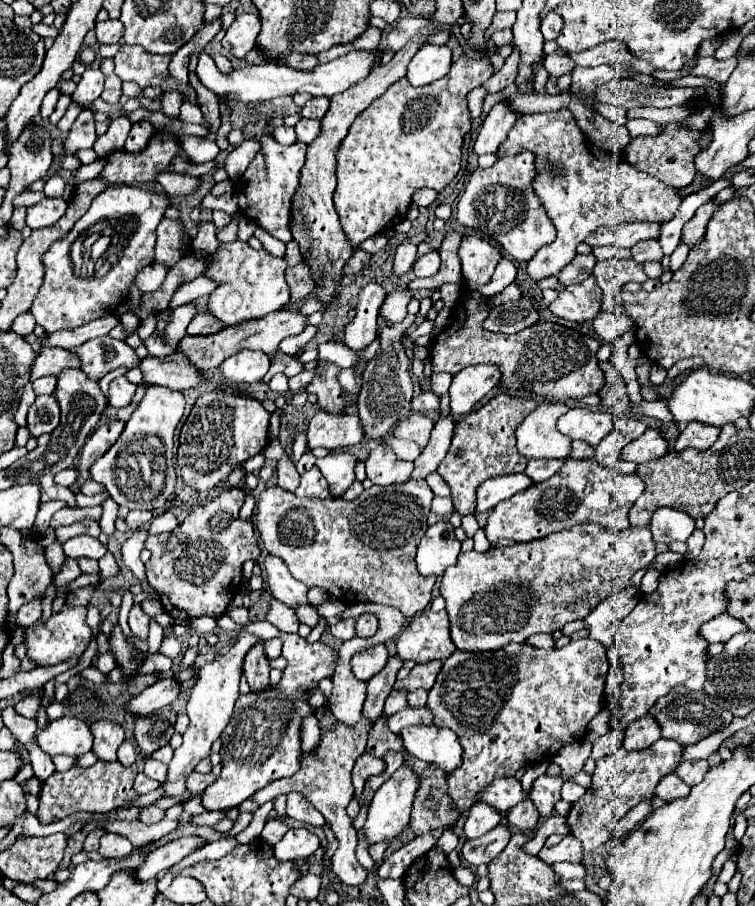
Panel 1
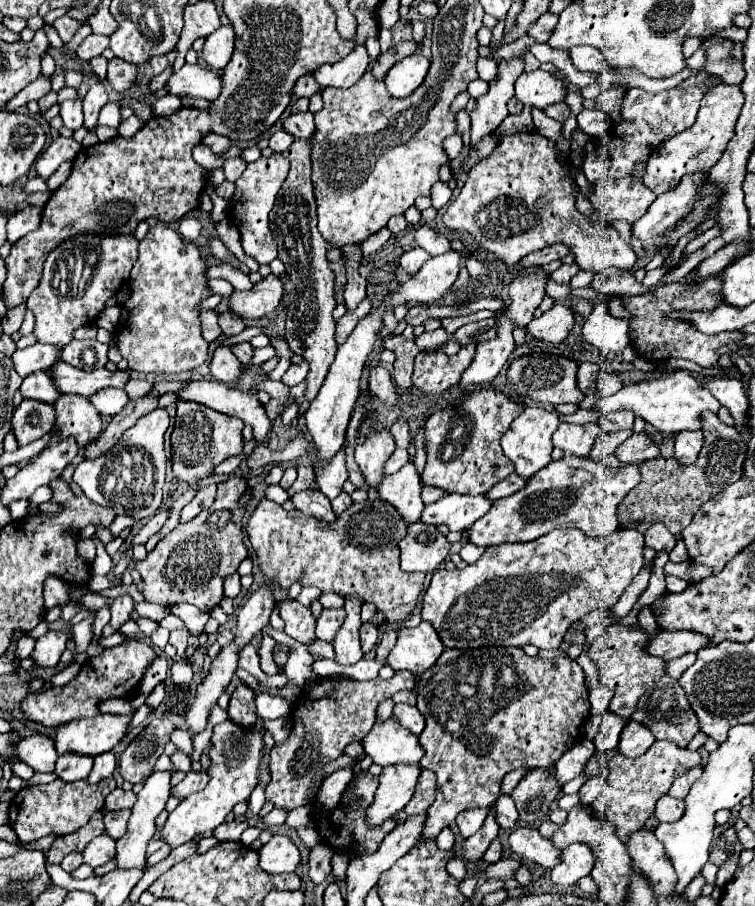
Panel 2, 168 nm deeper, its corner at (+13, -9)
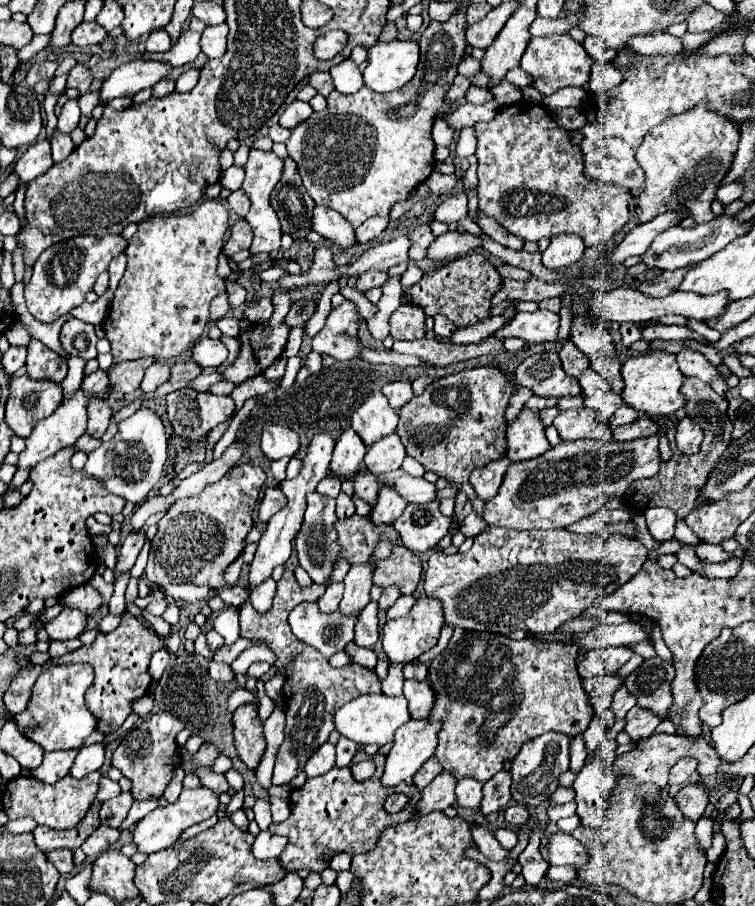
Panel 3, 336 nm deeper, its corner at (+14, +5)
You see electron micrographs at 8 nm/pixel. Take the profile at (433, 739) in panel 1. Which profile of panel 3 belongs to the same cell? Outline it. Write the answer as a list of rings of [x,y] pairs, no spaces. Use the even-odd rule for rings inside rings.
[[[366,694],[366,696],[358,696],[356,700],[344,704],[336,716],[334,716],[334,722],[336,722],[336,730],[366,746],[366,744],[376,744],[376,746],[386,746],[394,740],[394,732],[396,728],[404,726],[406,722],[410,720],[410,714],[408,714],[408,708],[406,708],[406,698],[404,696],[386,696],[386,694]]]

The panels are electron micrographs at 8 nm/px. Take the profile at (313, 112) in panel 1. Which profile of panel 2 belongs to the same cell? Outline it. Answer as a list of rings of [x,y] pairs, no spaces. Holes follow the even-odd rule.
[[[303,112],[303,114],[291,114],[285,122],[283,128],[293,136],[293,138],[309,138],[315,132],[313,124],[313,114]]]

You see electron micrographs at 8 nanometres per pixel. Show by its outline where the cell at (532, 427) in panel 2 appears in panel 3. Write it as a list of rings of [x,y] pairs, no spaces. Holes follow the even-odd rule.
[[[522,408],[516,420],[508,424],[508,458],[512,462],[524,462],[550,450],[544,430],[540,412]]]

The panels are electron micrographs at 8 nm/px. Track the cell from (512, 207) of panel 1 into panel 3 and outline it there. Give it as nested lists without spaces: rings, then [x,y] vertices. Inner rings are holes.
[[[524,100],[514,106],[502,108],[494,120],[476,124],[476,138],[478,208],[486,216],[494,218],[500,226],[504,226],[510,234],[532,242],[538,242],[542,238],[554,238],[560,234],[576,234],[584,240],[586,246],[598,246],[610,242],[614,234],[622,232],[622,228],[630,220],[630,192],[612,184],[588,180],[582,172],[582,150],[570,144],[568,130],[560,128],[554,122],[552,112],[542,104]]]

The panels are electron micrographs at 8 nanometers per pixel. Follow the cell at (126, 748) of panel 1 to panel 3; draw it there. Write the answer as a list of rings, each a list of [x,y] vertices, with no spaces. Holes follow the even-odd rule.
[[[90,744],[80,748],[70,774],[76,778],[84,778],[86,774],[100,770],[102,764],[104,764],[104,744]]]

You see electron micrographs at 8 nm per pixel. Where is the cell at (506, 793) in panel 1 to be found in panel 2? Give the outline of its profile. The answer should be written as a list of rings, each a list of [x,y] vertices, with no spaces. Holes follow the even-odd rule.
[[[501,794],[497,798],[497,802],[493,804],[493,808],[497,810],[497,822],[501,828],[515,828],[517,826],[519,814],[517,814],[517,808],[515,808],[515,802],[511,796]]]

